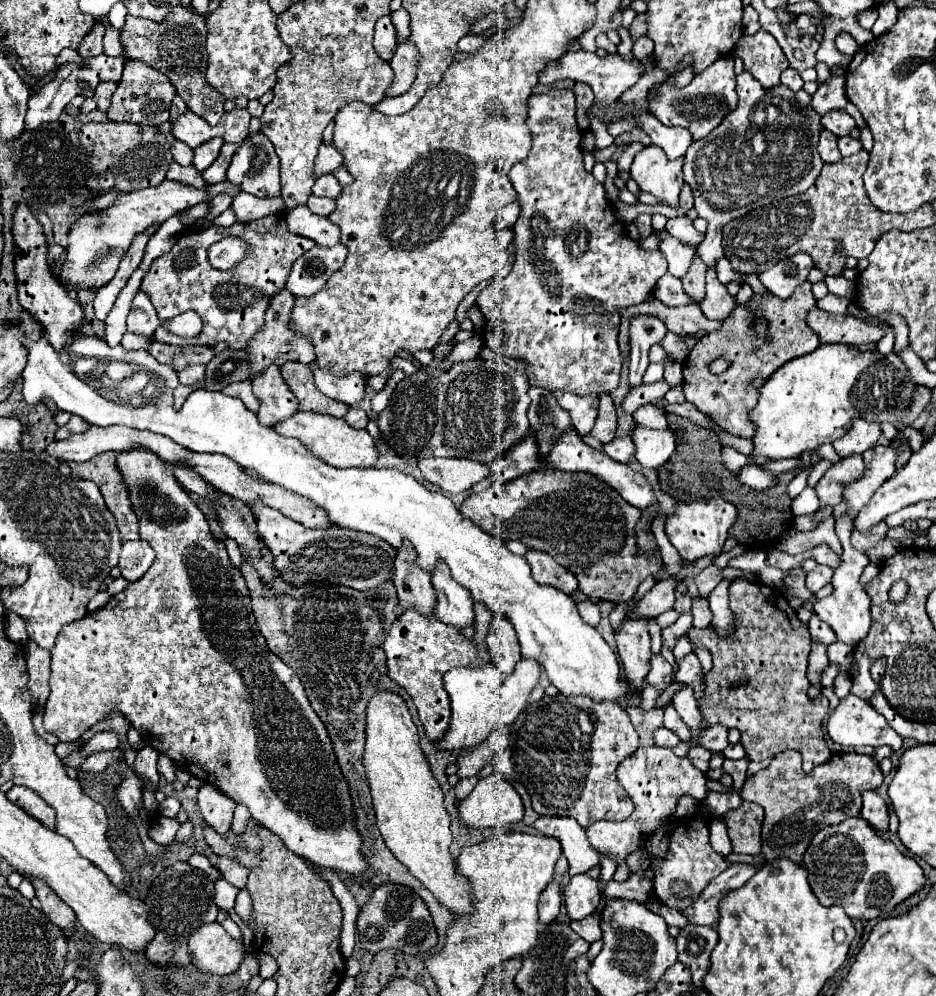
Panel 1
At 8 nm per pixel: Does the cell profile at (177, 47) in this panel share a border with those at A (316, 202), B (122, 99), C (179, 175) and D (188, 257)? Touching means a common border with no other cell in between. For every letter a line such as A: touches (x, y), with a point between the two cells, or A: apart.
A: apart
B: touches (156, 70)
C: apart
D: apart

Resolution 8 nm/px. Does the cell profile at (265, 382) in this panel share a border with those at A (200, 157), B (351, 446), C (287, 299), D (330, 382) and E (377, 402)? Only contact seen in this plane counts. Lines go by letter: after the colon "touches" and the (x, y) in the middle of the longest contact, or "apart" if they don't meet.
A: apart
B: touches (285, 419)
C: touches (266, 370)
D: apart
E: apart

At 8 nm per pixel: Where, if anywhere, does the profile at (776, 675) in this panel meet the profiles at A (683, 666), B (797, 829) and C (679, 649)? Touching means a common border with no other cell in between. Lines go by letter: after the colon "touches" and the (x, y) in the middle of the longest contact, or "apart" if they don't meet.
A: touches (703, 689)
B: touches (816, 765)
C: touches (689, 638)

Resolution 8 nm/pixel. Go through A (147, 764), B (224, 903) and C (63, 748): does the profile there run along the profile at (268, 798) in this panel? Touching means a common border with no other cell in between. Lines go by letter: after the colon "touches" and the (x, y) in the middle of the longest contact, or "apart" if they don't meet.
A: touches (153, 747)
B: apart
C: touches (70, 740)

